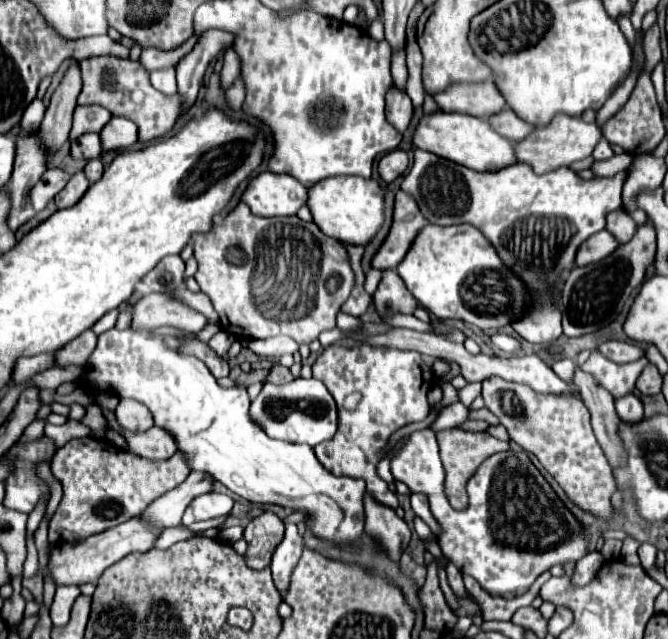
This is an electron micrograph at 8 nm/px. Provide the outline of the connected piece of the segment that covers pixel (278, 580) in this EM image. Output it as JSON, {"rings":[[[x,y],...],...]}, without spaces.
{"rings":[[[288,524],[284,542],[276,548],[274,558],[272,558],[272,566],[270,566],[274,584],[276,584],[276,588],[278,588],[282,598],[288,592],[290,574],[296,568],[296,564],[298,564],[298,560],[302,556],[302,550],[304,550],[304,540],[298,534],[298,528],[294,524]]]}

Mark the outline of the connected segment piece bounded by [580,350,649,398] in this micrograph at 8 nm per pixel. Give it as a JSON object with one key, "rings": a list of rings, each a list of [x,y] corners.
{"rings":[[[594,350],[580,368],[586,374],[590,374],[596,380],[596,384],[600,388],[608,390],[614,398],[622,398],[622,396],[628,396],[634,392],[636,378],[648,362],[646,357],[642,357],[636,362],[616,364],[616,362],[610,362],[608,358],[604,358],[602,354],[598,354],[598,350]]]}

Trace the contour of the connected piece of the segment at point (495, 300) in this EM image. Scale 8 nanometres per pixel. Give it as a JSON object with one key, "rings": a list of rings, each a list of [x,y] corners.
{"rings":[[[426,224],[396,270],[408,292],[438,320],[462,320],[484,332],[514,322],[528,304],[522,282],[502,266],[496,250],[490,248],[490,242],[474,226]]]}

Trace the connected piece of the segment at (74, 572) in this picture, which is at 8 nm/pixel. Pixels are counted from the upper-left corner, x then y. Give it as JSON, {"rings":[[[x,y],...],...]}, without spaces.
{"rings":[[[134,516],[130,520],[126,520],[124,524],[118,524],[106,532],[94,534],[86,540],[80,542],[64,542],[58,544],[50,556],[50,572],[56,580],[56,584],[86,584],[92,582],[96,584],[100,574],[112,566],[114,562],[118,562],[120,558],[132,554],[132,552],[148,552],[154,548],[156,540],[160,536],[160,530],[156,526],[148,526],[146,522],[142,522],[140,516]]]}

